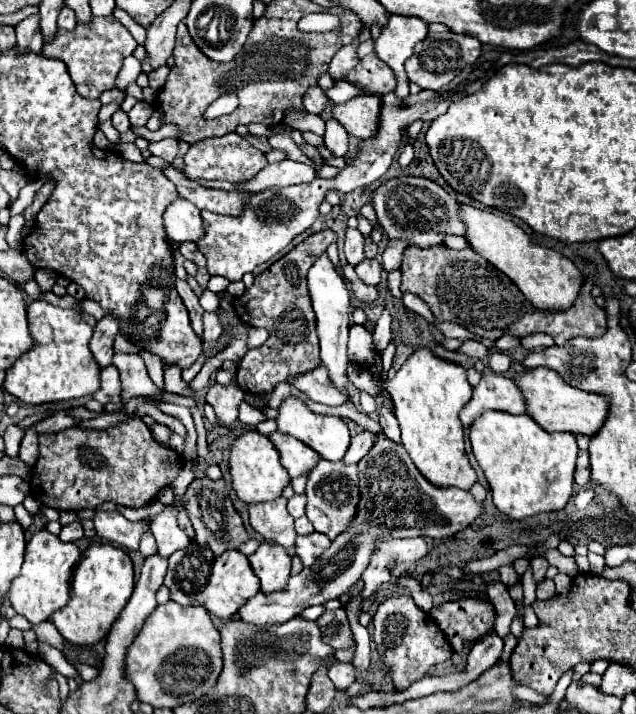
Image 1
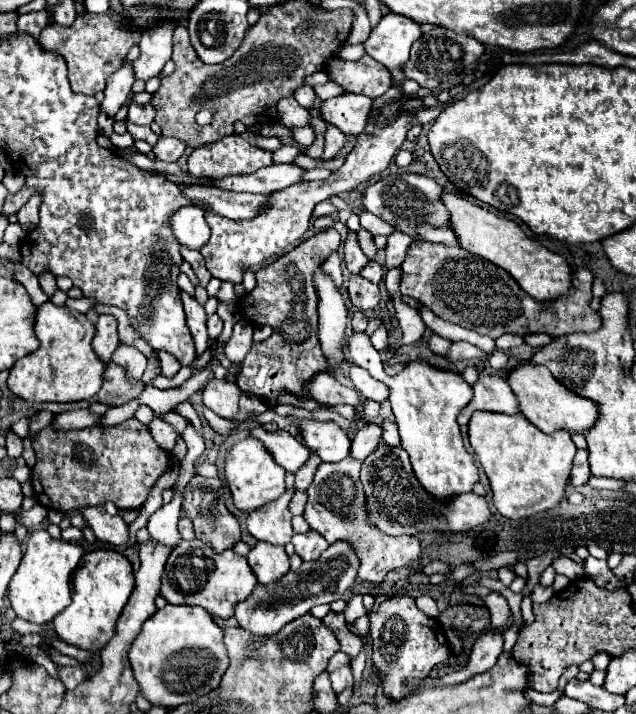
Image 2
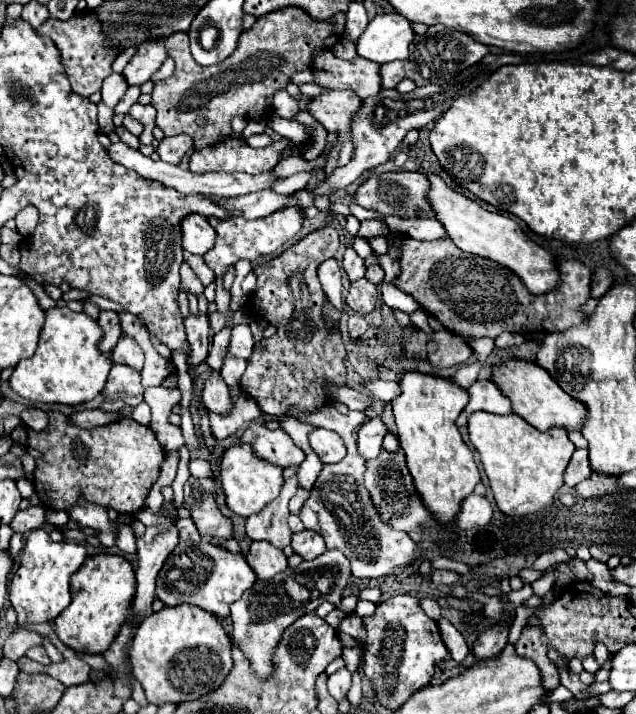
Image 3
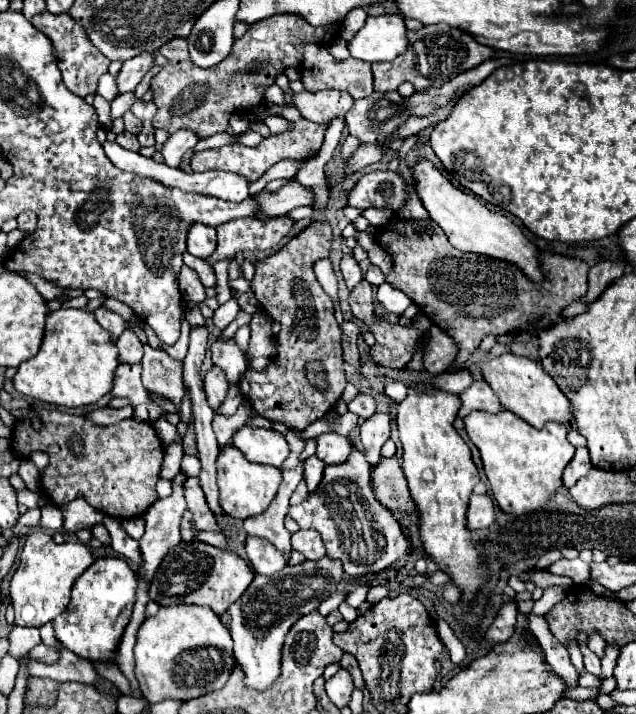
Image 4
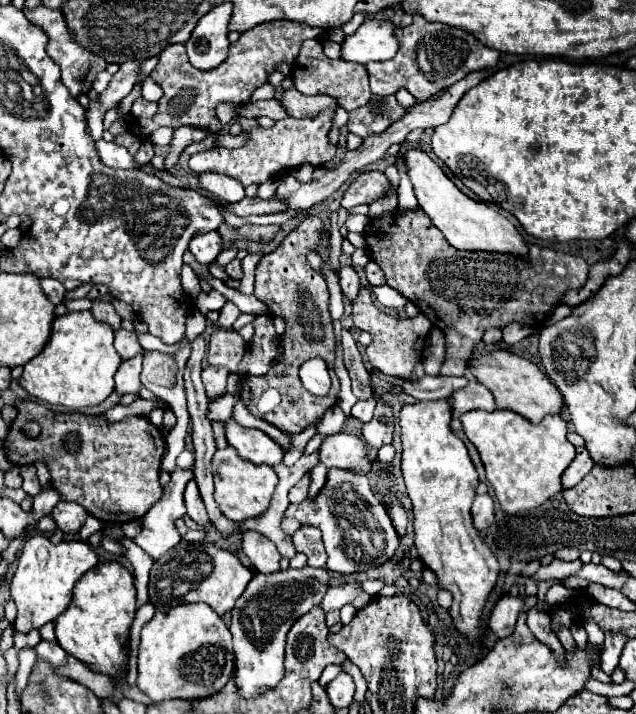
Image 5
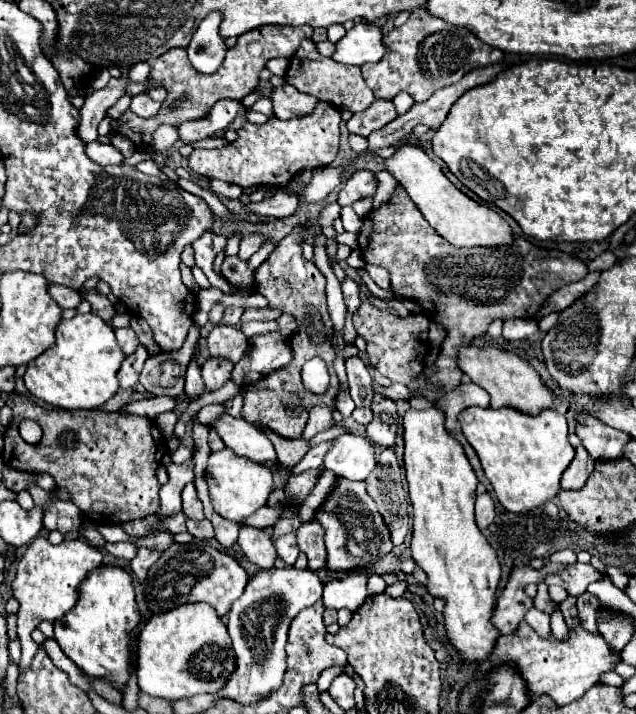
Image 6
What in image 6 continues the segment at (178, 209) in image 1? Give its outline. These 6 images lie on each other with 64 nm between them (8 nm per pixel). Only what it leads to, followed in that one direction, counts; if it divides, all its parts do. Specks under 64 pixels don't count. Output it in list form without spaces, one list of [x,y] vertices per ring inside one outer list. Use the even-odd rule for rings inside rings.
[[[204,232],[198,240],[192,242],[194,248],[194,258],[196,258],[196,266],[202,268],[202,272],[206,274],[206,278],[210,280],[210,284],[218,290],[222,290],[224,294],[232,294],[236,292],[234,288],[230,288],[230,284],[226,280],[222,280],[220,274],[214,272],[214,258],[216,254],[226,246],[226,238],[214,232]]]

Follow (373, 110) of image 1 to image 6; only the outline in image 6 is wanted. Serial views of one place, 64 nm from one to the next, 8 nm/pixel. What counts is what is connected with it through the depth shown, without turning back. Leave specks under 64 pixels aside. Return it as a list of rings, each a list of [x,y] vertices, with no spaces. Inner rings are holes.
[[[284,84],[272,90],[272,108],[274,108],[274,116],[278,120],[288,120],[288,118],[296,118],[296,116],[306,116],[308,112],[312,112],[312,108],[316,106],[316,98],[298,92],[296,88]]]

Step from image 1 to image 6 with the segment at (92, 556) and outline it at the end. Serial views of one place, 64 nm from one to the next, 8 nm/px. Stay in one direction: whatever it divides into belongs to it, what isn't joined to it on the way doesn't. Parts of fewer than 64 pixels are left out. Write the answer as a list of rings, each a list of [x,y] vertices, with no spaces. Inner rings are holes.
[[[100,566],[82,582],[76,606],[64,618],[54,622],[54,640],[86,676],[106,678],[118,690],[124,690],[134,670],[132,644],[138,624],[140,610],[134,600],[130,574],[116,566]]]

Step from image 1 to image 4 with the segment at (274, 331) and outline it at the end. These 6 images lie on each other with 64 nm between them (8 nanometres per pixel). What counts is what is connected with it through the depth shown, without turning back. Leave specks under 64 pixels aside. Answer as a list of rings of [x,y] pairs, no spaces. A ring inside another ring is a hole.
[[[312,220],[300,234],[296,234],[282,250],[278,250],[276,254],[258,260],[256,262],[256,276],[252,282],[252,292],[256,294],[260,306],[270,314],[272,320],[278,320],[282,324],[282,330],[276,338],[276,358],[270,360],[268,368],[262,372],[256,370],[246,370],[240,382],[240,392],[244,396],[244,400],[252,406],[252,410],[262,416],[268,418],[270,422],[282,422],[284,426],[292,428],[292,430],[304,430],[308,424],[320,420],[342,396],[342,390],[346,386],[346,374],[344,374],[344,360],[342,360],[342,332],[336,324],[334,318],[334,304],[330,300],[330,296],[324,292],[324,288],[320,286],[320,282],[314,276],[312,264],[318,258],[326,258],[330,252],[330,244],[332,244],[332,228],[328,226],[328,222],[324,220]],[[310,360],[320,360],[324,362],[326,368],[326,376],[328,376],[328,390],[326,392],[318,392],[314,390],[304,374],[304,364]]]

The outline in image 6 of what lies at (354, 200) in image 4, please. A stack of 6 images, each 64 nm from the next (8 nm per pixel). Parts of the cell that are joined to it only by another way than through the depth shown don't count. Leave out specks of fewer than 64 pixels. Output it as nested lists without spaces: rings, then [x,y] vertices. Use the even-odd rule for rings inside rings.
[[[368,170],[352,172],[352,176],[346,180],[346,184],[342,186],[342,190],[338,194],[338,204],[350,206],[364,196],[374,196],[374,190],[376,190],[376,180],[374,180],[372,172],[368,172]]]

